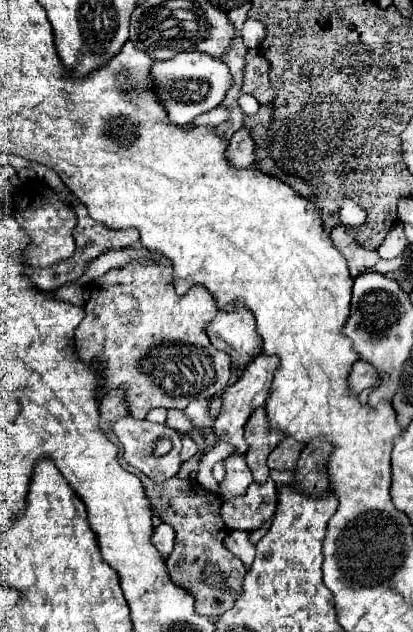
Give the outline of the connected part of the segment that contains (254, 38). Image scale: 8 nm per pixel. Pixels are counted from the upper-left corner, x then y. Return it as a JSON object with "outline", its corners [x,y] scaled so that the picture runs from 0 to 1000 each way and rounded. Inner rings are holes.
{"outline":[[[598,28],[593,38],[588,38],[588,47],[584,47],[584,60],[588,66],[598,70],[598,76],[622,76],[637,60],[642,60],[642,41],[613,28]]]}

